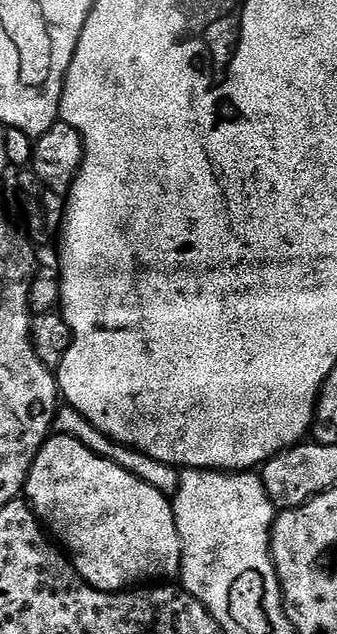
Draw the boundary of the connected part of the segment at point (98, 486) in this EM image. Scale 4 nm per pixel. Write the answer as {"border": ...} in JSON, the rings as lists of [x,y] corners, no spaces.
{"border":[[[60,433],[48,437],[43,447],[37,452],[37,456],[31,465],[31,471],[27,477],[25,487],[25,498],[31,509],[35,511],[35,515],[39,517],[40,523],[49,531],[50,537],[62,547],[72,564],[75,565],[76,572],[93,588],[104,590],[110,594],[118,594],[120,590],[130,590],[140,584],[155,584],[160,580],[171,580],[174,579],[171,577],[176,577],[179,574],[179,565],[183,559],[183,545],[179,539],[177,524],[175,523],[175,511],[168,495],[157,492],[157,488],[153,488],[145,480],[141,480],[137,475],[129,473],[125,468],[121,468],[117,464],[97,456],[89,447],[81,444],[81,440],[70,438]]]}

